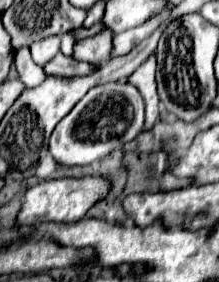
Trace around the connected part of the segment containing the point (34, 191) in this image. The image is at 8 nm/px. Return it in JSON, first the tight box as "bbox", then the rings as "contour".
{"bbox":[17,176,111,224],"contour":[[[85,176],[85,178],[59,178],[49,182],[39,182],[31,186],[25,194],[25,204],[17,216],[19,224],[33,224],[37,216],[43,216],[39,222],[57,220],[57,222],[79,222],[91,206],[105,200],[111,190],[111,180],[107,176]]]}

